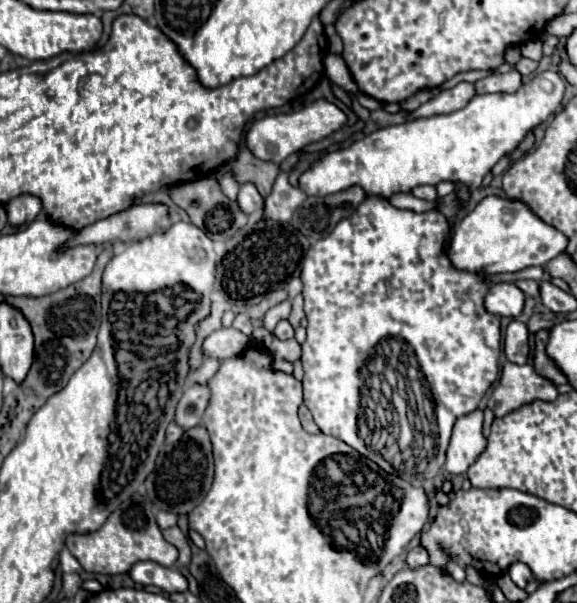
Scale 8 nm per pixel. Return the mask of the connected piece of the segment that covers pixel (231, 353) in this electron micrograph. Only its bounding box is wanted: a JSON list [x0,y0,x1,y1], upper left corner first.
[202,328,250,360]

